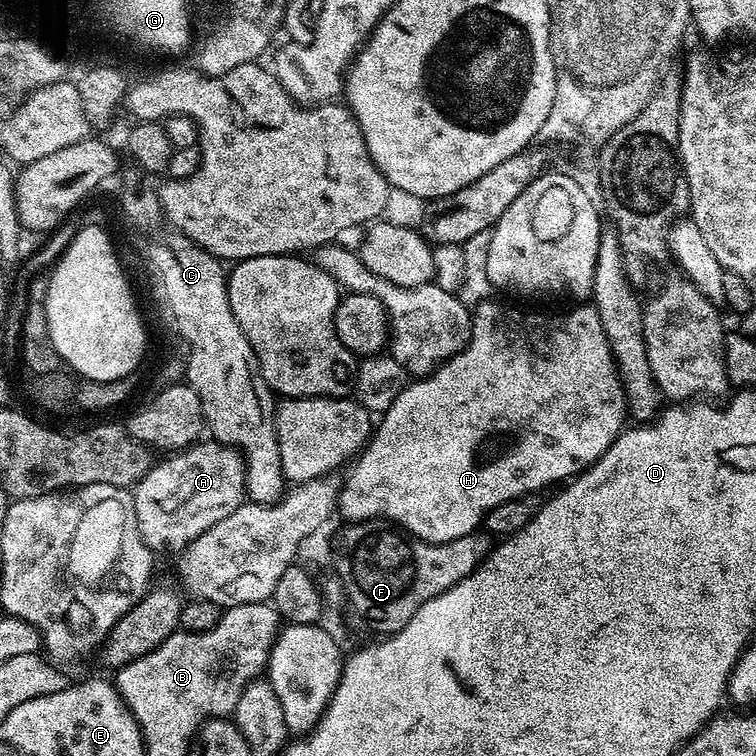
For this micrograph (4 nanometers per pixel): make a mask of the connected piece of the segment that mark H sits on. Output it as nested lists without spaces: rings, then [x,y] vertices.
[[[496,298],[483,300],[475,305],[471,313],[472,329],[468,335],[467,346],[451,356],[435,372],[408,383],[400,391],[398,398],[394,398],[388,411],[379,417],[378,427],[351,465],[352,473],[342,480],[338,501],[339,515],[344,515],[345,521],[348,522],[387,520],[388,523],[403,528],[405,532],[417,536],[420,540],[431,544],[445,544],[454,538],[462,538],[477,531],[484,523],[484,515],[494,510],[494,506],[502,506],[502,502],[510,502],[520,496],[540,494],[543,488],[548,488],[551,484],[559,485],[561,482],[571,481],[585,468],[589,468],[595,460],[602,458],[602,454],[606,454],[608,447],[620,437],[626,427],[628,403],[624,397],[620,374],[616,371],[616,359],[612,357],[606,330],[602,330],[602,322],[595,307],[572,307],[576,308],[570,309],[569,312],[560,312],[557,316],[543,316],[540,312],[523,312],[520,308],[507,308],[506,305],[499,304]]]

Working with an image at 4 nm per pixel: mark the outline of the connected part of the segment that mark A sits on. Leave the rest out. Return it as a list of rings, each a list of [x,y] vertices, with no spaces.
[[[197,442],[175,454],[169,455],[168,460],[153,463],[152,469],[146,473],[134,486],[136,497],[136,517],[138,530],[142,534],[142,542],[151,548],[153,553],[173,552],[179,554],[194,538],[206,534],[210,526],[222,522],[240,505],[245,503],[246,489],[244,487],[244,458],[235,448],[219,442]]]

